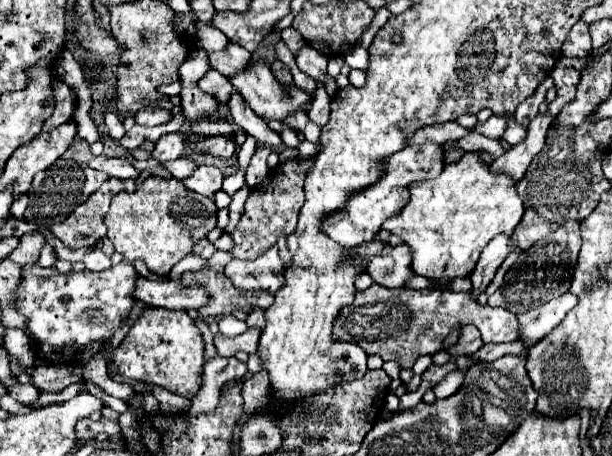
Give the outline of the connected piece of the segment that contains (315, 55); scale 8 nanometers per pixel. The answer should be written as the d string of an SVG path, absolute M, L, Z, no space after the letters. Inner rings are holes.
M302 48L302 50L298 52L298 56L296 56L296 64L298 64L298 68L300 68L304 74L308 74L308 76L312 76L314 80L322 82L324 88L326 88L326 92L328 92L328 96L334 98L334 94L338 92L338 84L336 84L336 80L334 80L332 76L326 74L328 58L326 58L322 52L318 52L318 50L314 50L314 48Z

